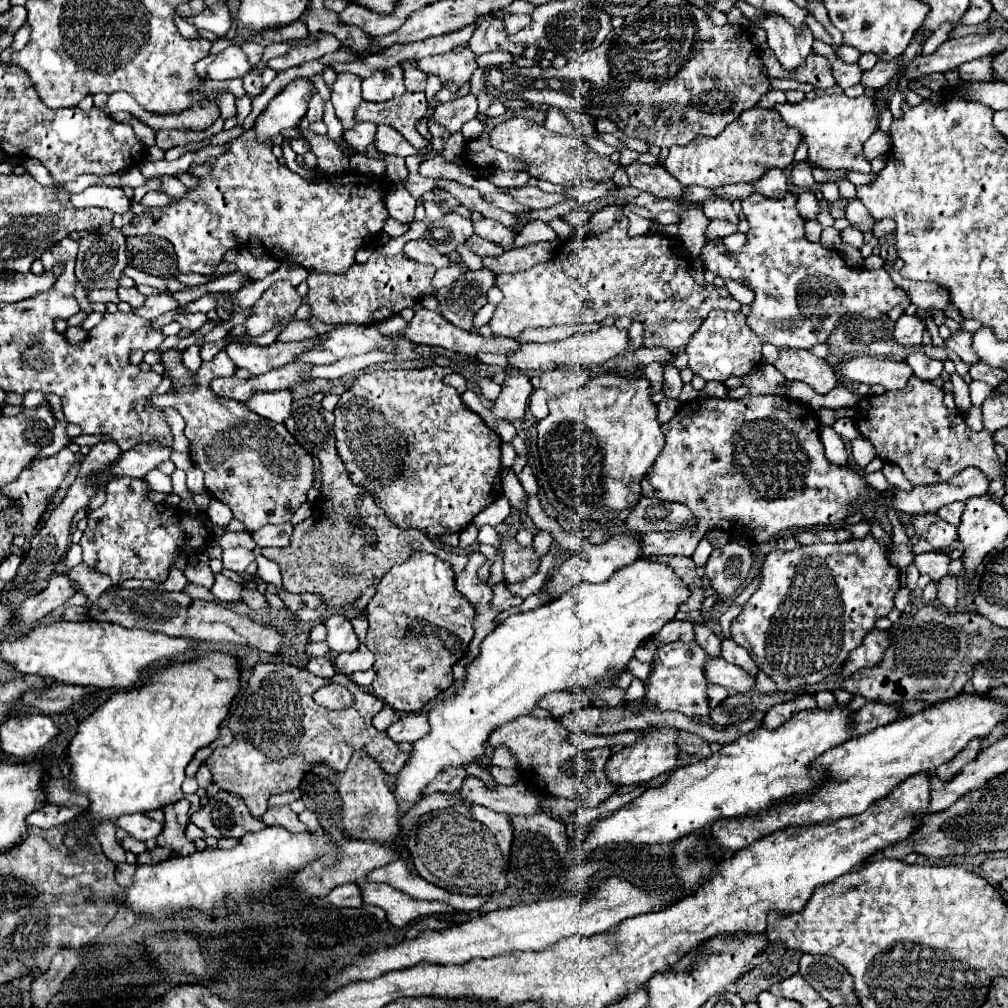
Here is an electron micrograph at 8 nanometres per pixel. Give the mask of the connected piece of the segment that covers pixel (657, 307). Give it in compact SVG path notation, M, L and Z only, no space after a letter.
M620 214L616 216L616 222L608 232L598 236L574 238L548 262L536 264L530 270L496 276L496 286L502 290L504 300L496 306L496 312L490 320L492 332L496 336L516 336L524 328L548 328L554 324L592 324L606 316L628 316L644 324L644 346L662 346L672 354L678 354L684 352L690 336L699 328L710 310L740 310L740 304L730 296L726 286L700 286L694 282L688 272L688 262L682 256L682 244L676 238L670 238L662 232L628 236L626 226L628 218Z

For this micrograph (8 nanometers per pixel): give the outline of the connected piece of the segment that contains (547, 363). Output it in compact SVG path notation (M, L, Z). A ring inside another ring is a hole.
M600 326L594 332L578 332L566 340L550 344L522 344L520 350L508 356L510 368L520 370L552 370L552 368L570 368L570 366L598 366L622 352L628 350L628 332L616 326Z

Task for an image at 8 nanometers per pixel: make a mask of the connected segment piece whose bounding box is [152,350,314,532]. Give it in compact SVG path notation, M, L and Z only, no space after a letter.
M176 350L164 352L162 364L172 374L172 386L182 388L182 390L180 390L180 394L178 392L164 394L162 398L156 398L152 404L158 408L172 406L182 414L182 418L186 422L184 434L190 440L190 460L194 466L198 466L204 472L206 490L216 500L226 504L232 510L234 518L240 520L248 532L254 532L264 524L288 522L292 518L292 514L296 512L296 508L302 502L306 502L306 494L314 484L314 458L294 440L294 436L286 430L284 424L268 422L268 420L260 418L258 414L254 414L252 410L248 410L242 402L234 402L230 398L220 398L218 394L214 394L210 390L210 380L220 378L220 376L232 376L234 362L230 360L224 350L220 351L218 356L214 356L212 362L220 362L220 364L208 366L210 362L204 362L196 374L190 374L182 366L180 352L176 352Z

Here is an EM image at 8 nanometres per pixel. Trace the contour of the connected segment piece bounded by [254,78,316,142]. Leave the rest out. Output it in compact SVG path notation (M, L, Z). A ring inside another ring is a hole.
M310 78L292 80L278 96L274 96L268 108L256 118L254 130L258 140L268 140L280 134L284 128L296 128L308 110L308 98L316 92Z

